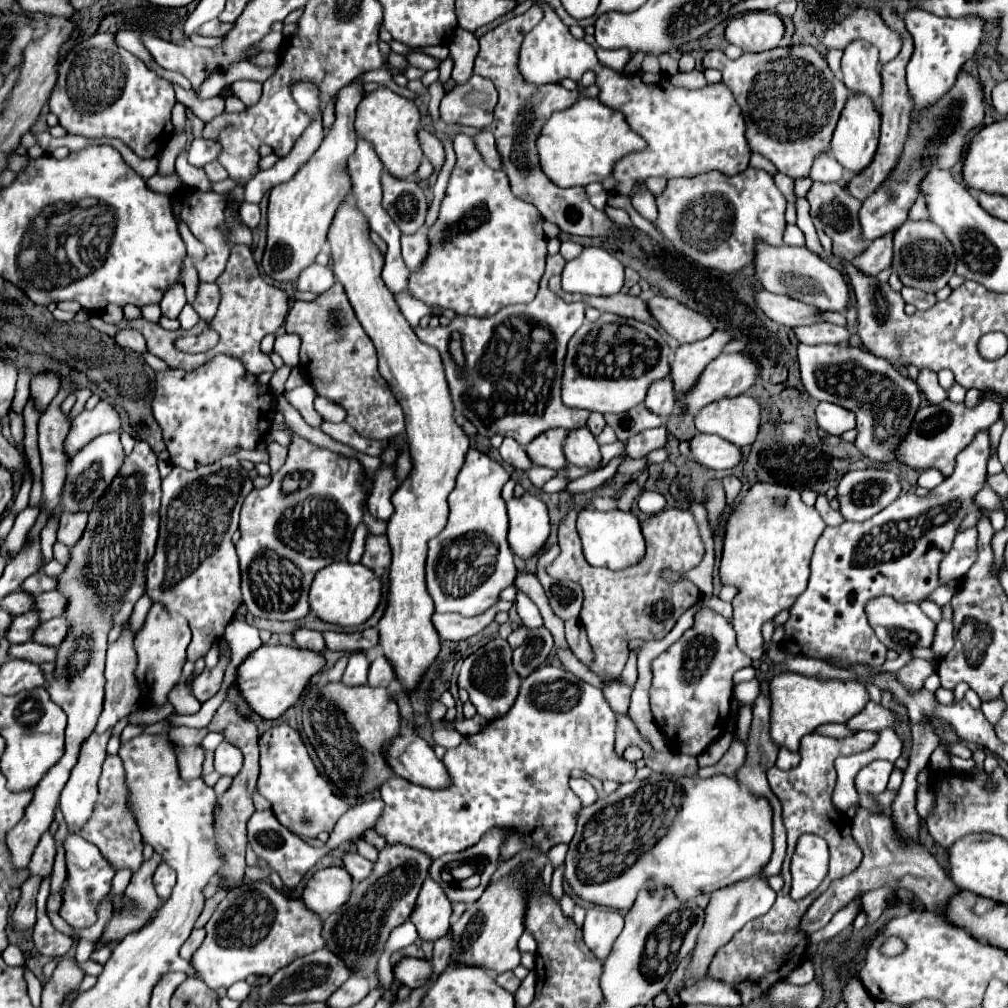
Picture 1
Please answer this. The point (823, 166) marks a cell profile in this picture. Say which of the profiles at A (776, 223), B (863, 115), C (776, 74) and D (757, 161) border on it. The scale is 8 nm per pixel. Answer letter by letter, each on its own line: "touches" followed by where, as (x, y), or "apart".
A: apart
B: touches (837, 162)
C: touches (813, 161)
D: apart

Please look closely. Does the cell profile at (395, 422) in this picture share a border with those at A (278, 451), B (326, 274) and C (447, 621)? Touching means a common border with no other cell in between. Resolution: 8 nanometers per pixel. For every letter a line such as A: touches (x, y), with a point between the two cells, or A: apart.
A: apart
B: touches (328, 288)
C: apart

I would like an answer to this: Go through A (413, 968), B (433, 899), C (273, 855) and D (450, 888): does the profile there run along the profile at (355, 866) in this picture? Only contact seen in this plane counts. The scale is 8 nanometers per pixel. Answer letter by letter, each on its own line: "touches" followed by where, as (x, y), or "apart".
A: apart
B: apart
C: apart
D: apart

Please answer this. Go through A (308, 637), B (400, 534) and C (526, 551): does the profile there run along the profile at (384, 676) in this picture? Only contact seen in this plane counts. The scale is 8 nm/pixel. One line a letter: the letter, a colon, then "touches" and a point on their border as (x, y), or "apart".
A: apart
B: touches (389, 662)
C: apart

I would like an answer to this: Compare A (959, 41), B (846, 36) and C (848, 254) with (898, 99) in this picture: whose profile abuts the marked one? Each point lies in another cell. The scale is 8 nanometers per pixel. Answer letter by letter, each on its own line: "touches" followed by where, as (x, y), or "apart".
A: touches (905, 70)
B: touches (897, 32)
C: touches (853, 196)

